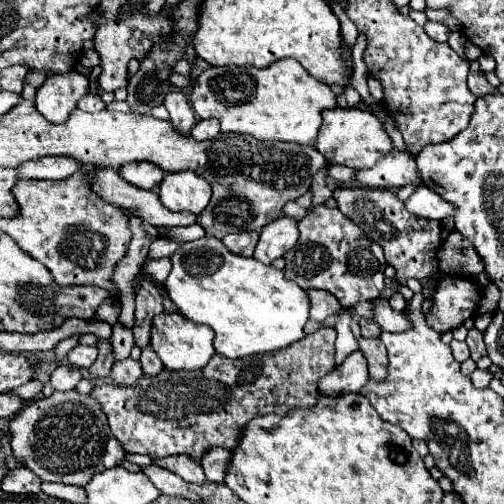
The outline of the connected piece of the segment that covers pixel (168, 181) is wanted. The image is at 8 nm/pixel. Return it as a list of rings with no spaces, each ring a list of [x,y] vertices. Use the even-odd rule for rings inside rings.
[[[194,171],[168,173],[158,187],[158,197],[170,211],[190,211],[200,215],[210,203],[212,187]]]

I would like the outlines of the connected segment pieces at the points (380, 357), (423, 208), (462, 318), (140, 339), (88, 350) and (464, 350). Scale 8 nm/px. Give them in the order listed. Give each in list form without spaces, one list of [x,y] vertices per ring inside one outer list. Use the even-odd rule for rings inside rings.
[[[360,337],[360,351],[364,353],[366,361],[368,361],[368,371],[370,377],[374,379],[382,379],[386,377],[386,365],[388,365],[388,357],[386,357],[386,347],[382,343],[380,337]]]
[[[420,185],[414,191],[414,195],[410,199],[406,199],[406,209],[410,209],[410,213],[414,213],[418,217],[438,219],[438,221],[452,217],[456,213],[456,205],[442,201],[442,197],[438,197],[438,193],[434,193],[426,185]]]
[[[446,275],[438,281],[438,289],[432,295],[432,309],[426,313],[426,323],[438,333],[452,331],[472,317],[480,297],[482,289],[472,279]]]
[[[142,281],[142,289],[136,293],[136,315],[134,315],[134,341],[140,349],[150,345],[150,329],[152,319],[164,311],[162,297],[154,281]]]
[[[76,345],[70,353],[68,353],[68,361],[78,367],[78,369],[88,369],[98,357],[98,347],[94,345]]]
[[[452,341],[450,343],[450,347],[452,347],[452,353],[454,353],[454,357],[460,361],[460,363],[464,363],[468,357],[470,357],[470,347],[466,345],[466,343],[462,343],[462,341]]]

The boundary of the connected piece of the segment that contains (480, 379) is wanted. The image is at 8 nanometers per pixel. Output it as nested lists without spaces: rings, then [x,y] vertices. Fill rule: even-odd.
[[[476,369],[472,375],[472,383],[478,387],[478,389],[484,389],[484,387],[488,387],[488,383],[492,381],[492,373],[490,371],[482,371],[482,369]]]

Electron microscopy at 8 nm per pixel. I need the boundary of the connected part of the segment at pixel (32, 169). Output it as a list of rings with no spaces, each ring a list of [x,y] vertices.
[[[44,157],[38,161],[26,161],[16,167],[18,179],[34,181],[34,179],[66,179],[76,173],[82,165],[74,165],[74,161],[66,161],[66,157]]]

